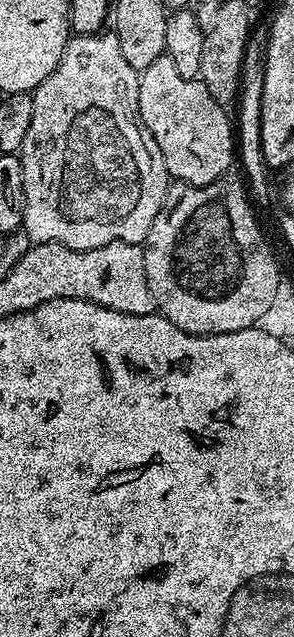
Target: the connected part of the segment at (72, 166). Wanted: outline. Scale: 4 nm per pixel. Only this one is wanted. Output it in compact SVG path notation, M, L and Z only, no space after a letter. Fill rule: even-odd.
M107 29L97 35L72 34L67 40L65 53L61 53L61 61L45 81L35 88L31 95L33 101L33 122L29 125L29 133L25 133L21 158L25 173L25 213L23 214L22 234L31 238L32 244L60 243L69 249L88 251L110 243L138 243L146 239L153 225L153 217L161 209L167 196L169 176L165 169L165 161L161 157L161 149L157 149L157 141L153 141L153 133L141 121L139 116L139 72L125 61L121 54L121 45L117 45L114 30Z

